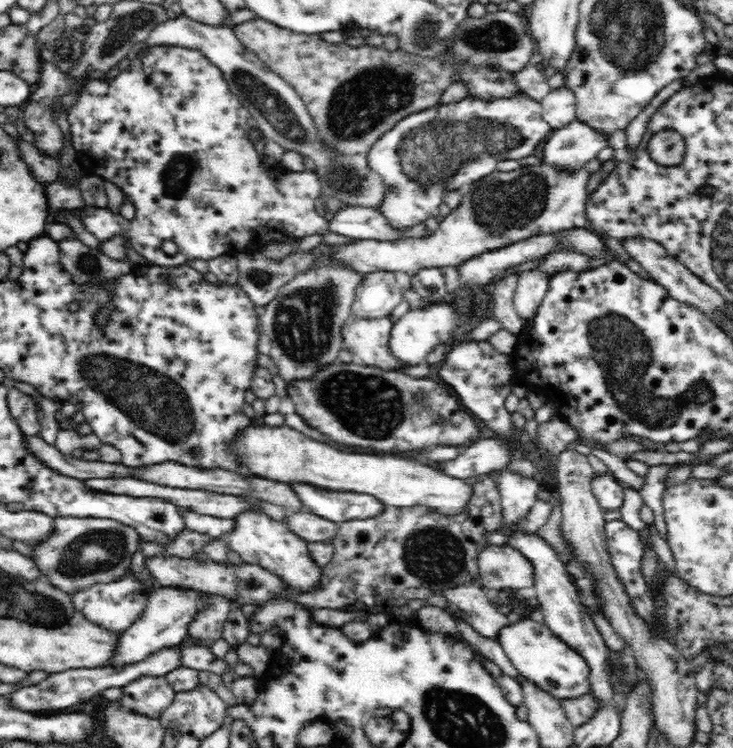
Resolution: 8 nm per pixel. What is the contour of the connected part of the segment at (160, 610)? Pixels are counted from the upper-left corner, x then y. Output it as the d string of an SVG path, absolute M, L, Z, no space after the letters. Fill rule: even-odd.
M160 587L151 597L143 616L120 635L116 642L116 650L110 660L104 664L104 668L132 667L132 664L143 663L154 652L180 645L186 640L188 624L201 608L208 608L208 600L205 600L205 596L197 596L196 591Z

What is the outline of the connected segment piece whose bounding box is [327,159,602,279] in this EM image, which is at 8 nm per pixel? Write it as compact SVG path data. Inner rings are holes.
M594 159L576 172L557 171L543 163L510 172L491 172L462 190L462 204L444 217L435 232L425 237L398 237L390 240L367 238L330 244L327 245L330 251L328 263L362 275L383 270L406 273L413 279L423 268L456 268L464 260L472 259L472 256L504 248L504 245L531 236L562 233L576 228L592 231L594 224L587 215L589 196L586 188L590 177L601 164L602 159Z

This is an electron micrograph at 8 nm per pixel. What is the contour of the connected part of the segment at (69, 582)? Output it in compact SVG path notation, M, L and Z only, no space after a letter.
M55 516L51 531L34 544L30 544L30 560L41 577L56 588L71 595L89 584L116 580L130 567L132 556L138 550L139 534L117 520Z

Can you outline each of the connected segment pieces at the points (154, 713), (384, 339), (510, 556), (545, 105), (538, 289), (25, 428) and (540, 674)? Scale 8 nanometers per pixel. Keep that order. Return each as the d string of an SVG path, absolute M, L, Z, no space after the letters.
M140 676L132 683L122 687L123 696L119 700L128 705L130 709L144 713L150 717L158 717L160 713L172 702L175 690L172 685L167 682L165 676Z
M351 312L350 316L340 325L340 334L344 348L350 351L362 365L372 365L390 371L400 371L405 365L399 364L388 352L388 339L392 321L387 317L361 317Z
M506 544L486 545L477 550L477 573L471 580L489 592L533 586L529 562Z
M567 87L552 89L542 100L539 100L542 107L543 120L552 128L558 130L576 121L575 96Z
M542 267L524 270L518 275L518 288L514 293L514 307L522 319L529 320L540 304L549 285L549 276Z
M16 387L7 392L9 413L24 435L39 435L40 421L37 416L36 404L28 394Z
M538 617L512 620L497 632L495 642L520 676L556 699L567 699L589 692L588 666L581 656L550 631Z

